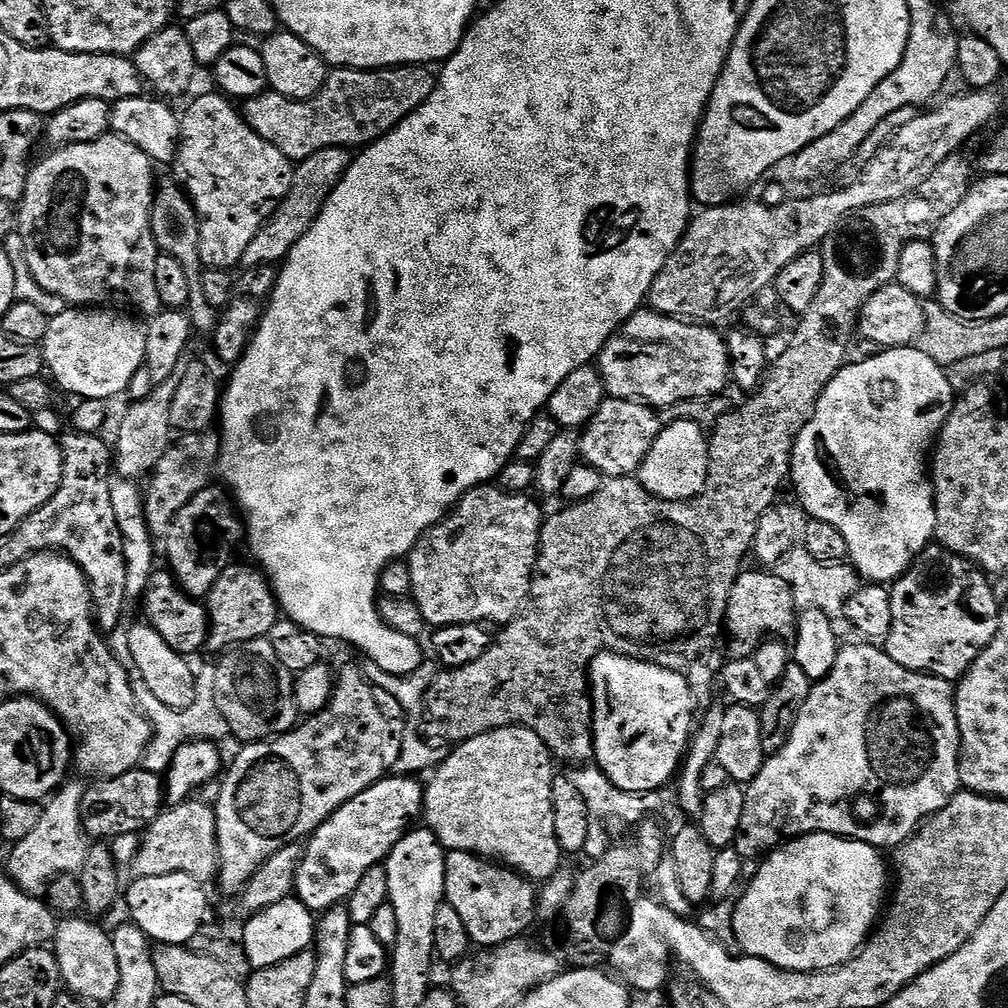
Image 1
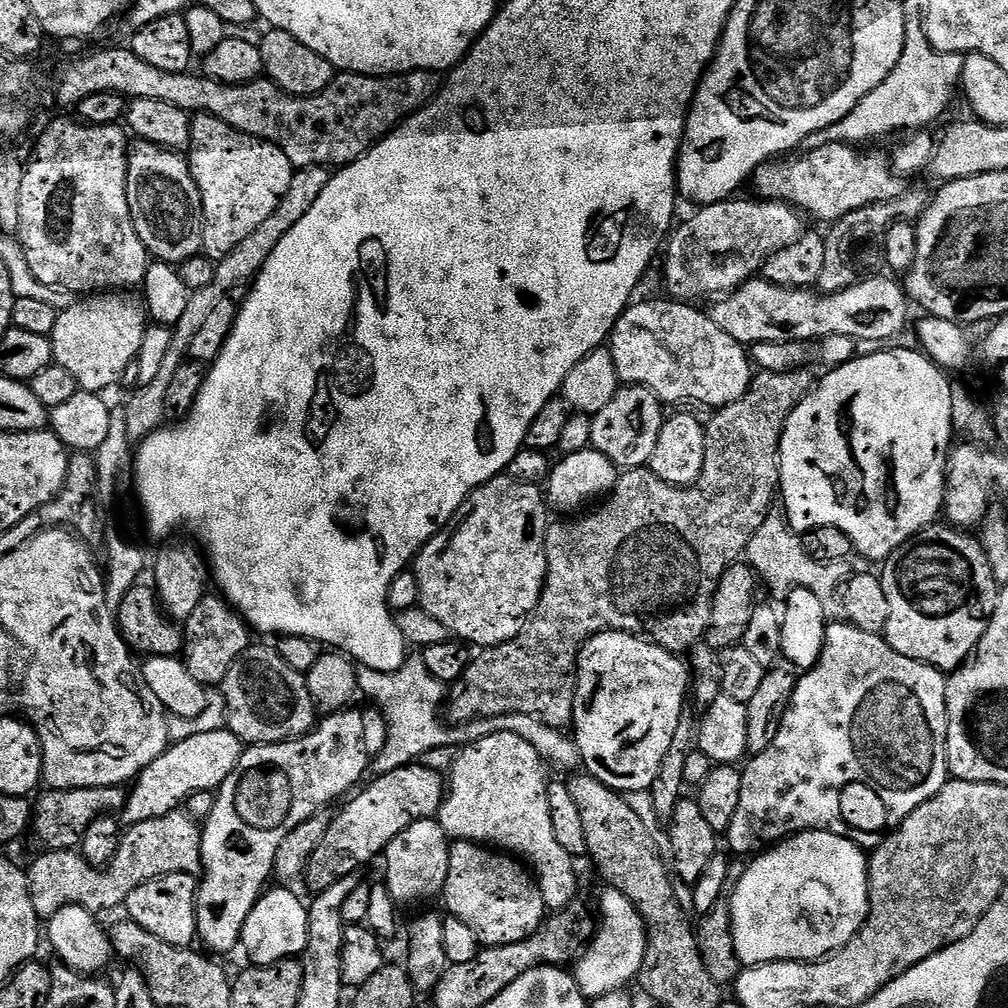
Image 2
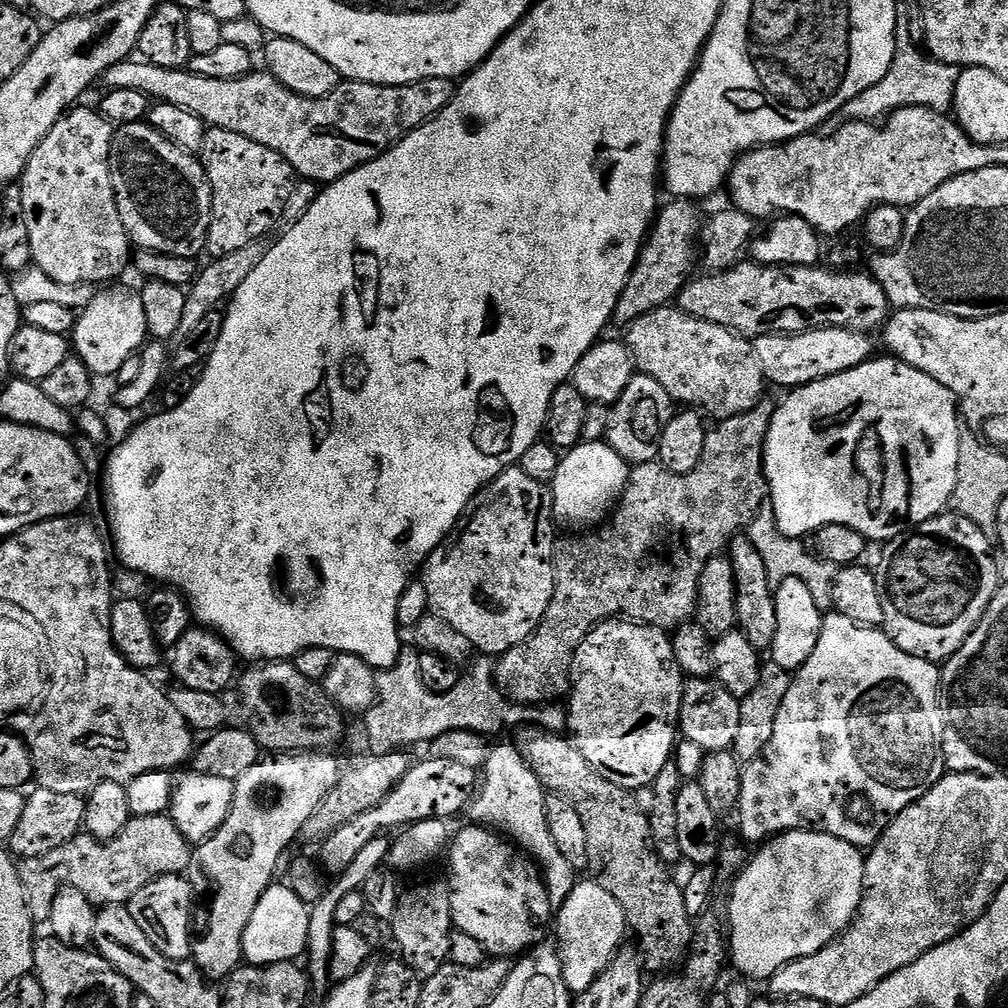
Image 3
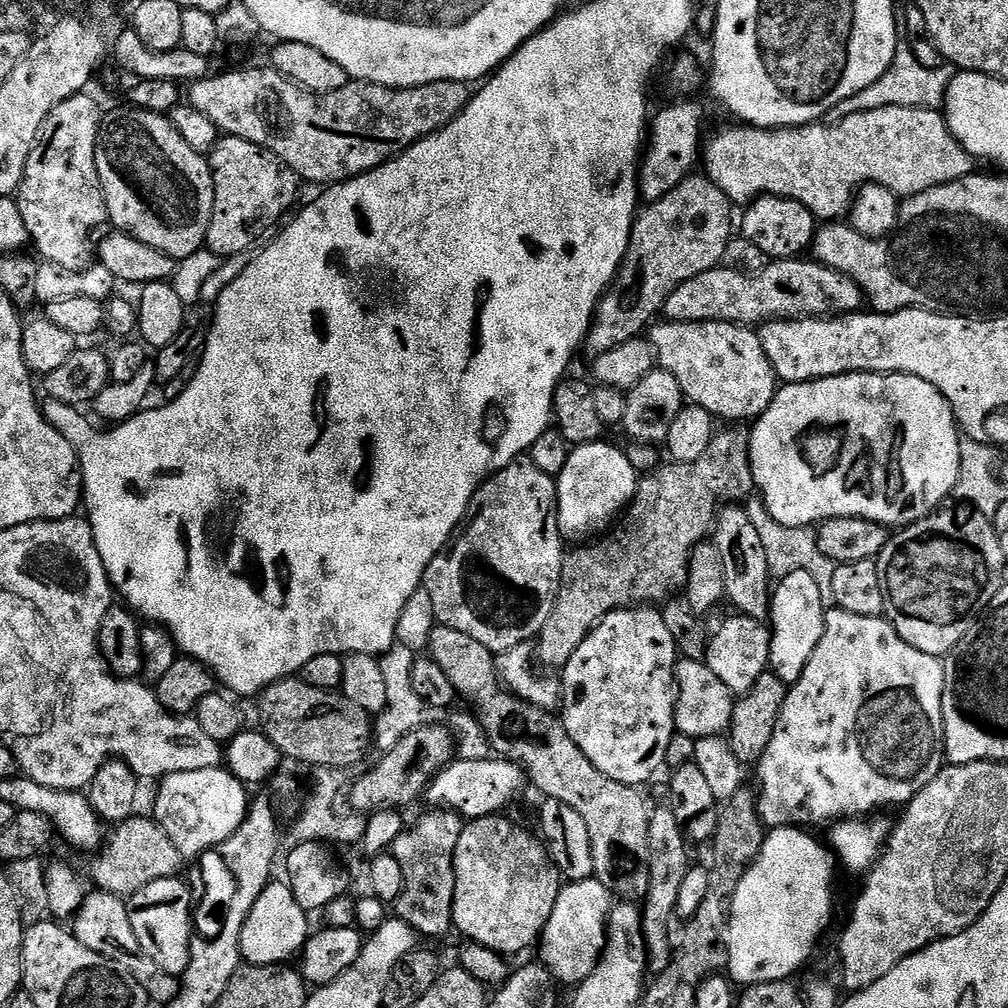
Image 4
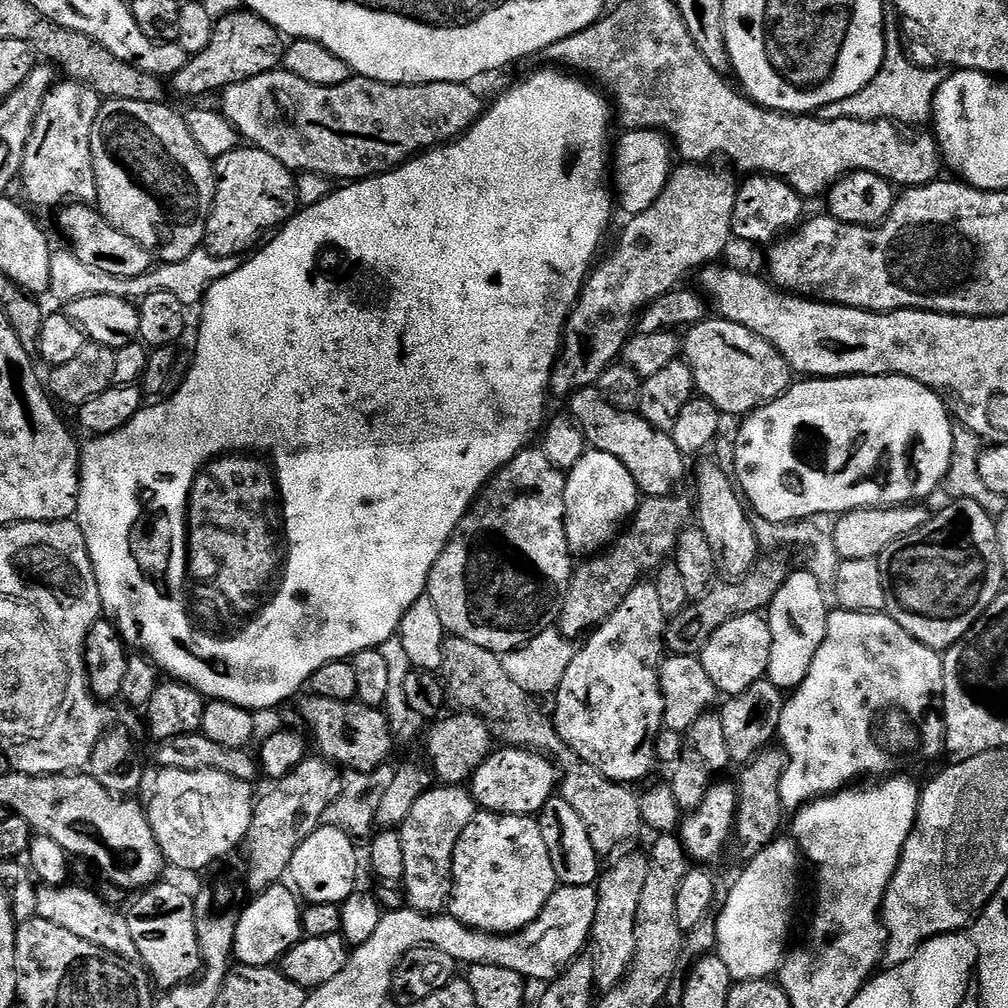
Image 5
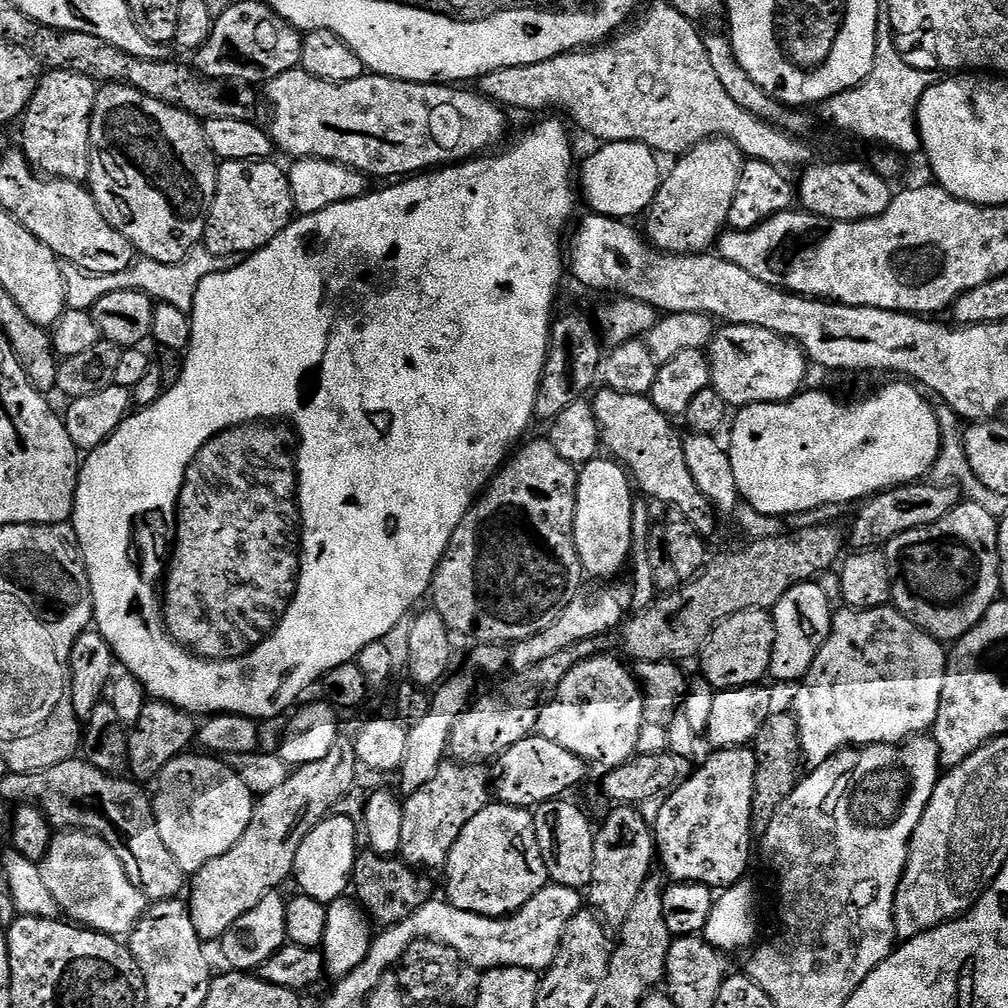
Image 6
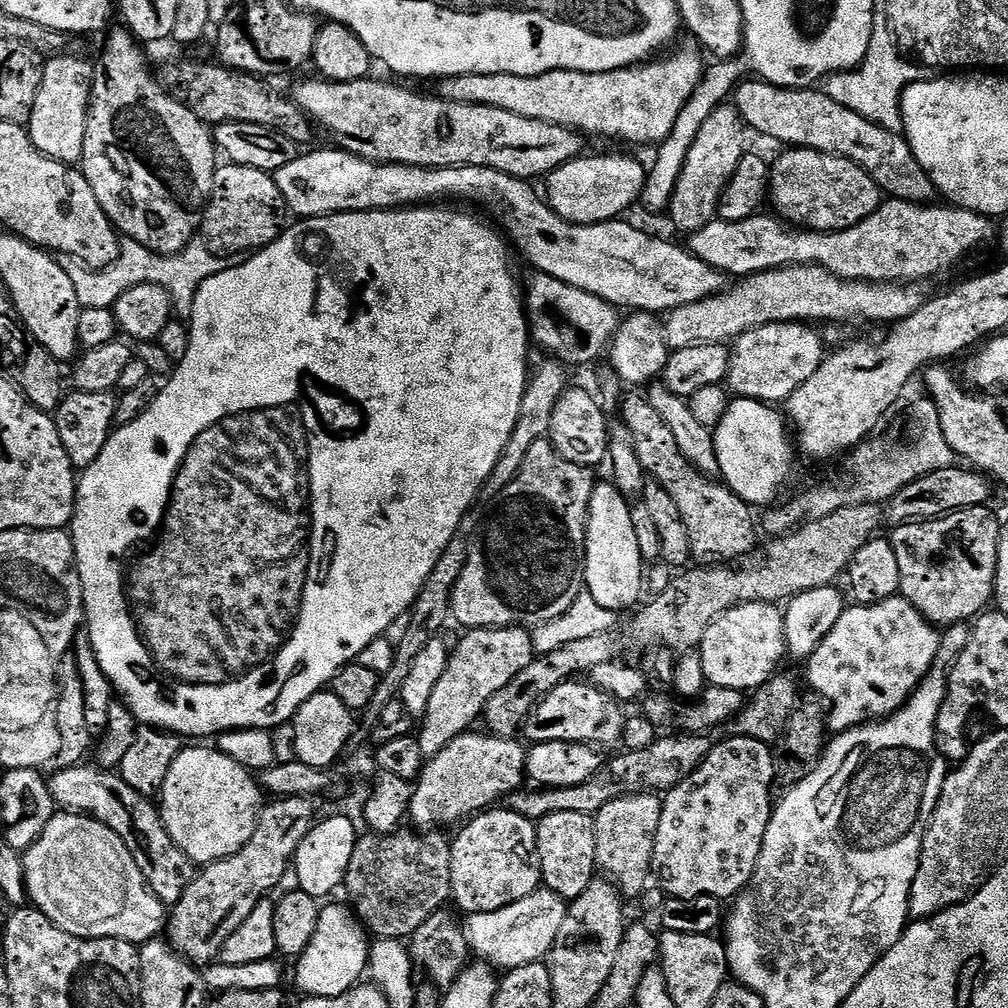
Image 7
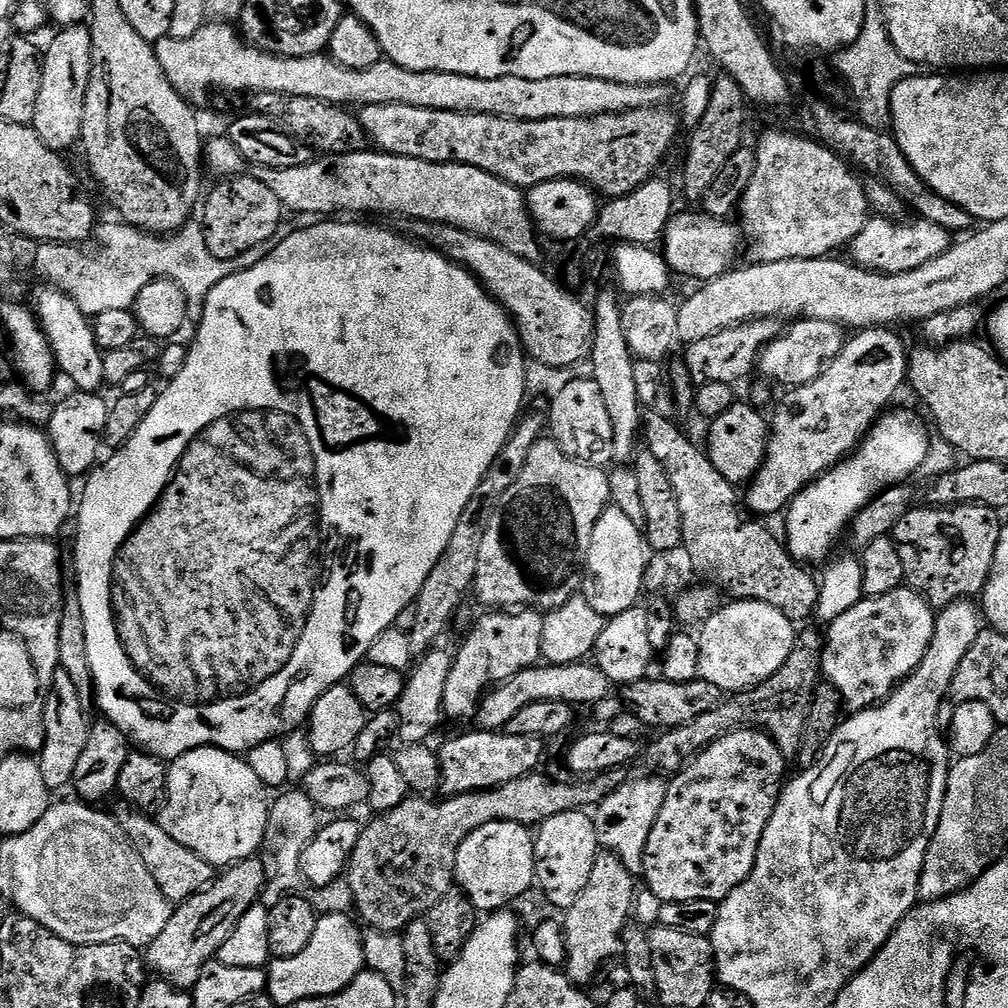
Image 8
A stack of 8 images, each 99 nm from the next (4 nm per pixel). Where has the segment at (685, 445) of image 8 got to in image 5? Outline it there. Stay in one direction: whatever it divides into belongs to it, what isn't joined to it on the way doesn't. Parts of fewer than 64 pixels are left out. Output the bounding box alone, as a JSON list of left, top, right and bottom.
[566,386,685,497]

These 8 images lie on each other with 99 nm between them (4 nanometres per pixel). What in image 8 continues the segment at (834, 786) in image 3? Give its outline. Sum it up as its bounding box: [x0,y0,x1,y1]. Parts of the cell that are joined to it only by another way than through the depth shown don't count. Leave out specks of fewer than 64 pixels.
[820,586,936,713]

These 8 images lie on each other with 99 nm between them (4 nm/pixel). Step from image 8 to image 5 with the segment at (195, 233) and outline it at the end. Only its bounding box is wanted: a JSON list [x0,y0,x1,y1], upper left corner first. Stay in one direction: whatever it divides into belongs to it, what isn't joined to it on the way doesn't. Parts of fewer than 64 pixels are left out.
[48,246,242,310]

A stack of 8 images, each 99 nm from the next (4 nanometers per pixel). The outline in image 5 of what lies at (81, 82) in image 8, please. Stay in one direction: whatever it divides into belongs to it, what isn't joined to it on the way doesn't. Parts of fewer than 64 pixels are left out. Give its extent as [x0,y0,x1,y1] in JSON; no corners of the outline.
[20,78,102,210]

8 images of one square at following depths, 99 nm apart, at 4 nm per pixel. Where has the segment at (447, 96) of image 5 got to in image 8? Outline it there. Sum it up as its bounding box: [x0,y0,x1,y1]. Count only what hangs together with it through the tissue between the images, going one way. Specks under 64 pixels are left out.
[359,104,682,198]

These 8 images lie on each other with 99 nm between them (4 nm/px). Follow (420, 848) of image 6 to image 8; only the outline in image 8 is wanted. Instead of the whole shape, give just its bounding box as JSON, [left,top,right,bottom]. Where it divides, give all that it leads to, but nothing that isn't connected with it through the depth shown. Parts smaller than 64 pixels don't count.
[439,730,541,796]

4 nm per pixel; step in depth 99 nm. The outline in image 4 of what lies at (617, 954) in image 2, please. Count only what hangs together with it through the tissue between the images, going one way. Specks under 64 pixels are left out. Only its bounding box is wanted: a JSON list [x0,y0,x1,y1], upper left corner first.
[538,878,610,986]

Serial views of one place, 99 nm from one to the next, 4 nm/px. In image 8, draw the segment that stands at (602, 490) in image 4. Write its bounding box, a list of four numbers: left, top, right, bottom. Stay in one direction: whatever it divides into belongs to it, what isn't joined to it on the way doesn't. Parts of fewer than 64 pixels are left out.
[582,506,649,618]

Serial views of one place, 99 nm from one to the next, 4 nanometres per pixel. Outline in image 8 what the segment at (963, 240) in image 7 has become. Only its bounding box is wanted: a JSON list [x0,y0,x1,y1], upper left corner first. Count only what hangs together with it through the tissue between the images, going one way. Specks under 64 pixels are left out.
[662,210,954,282]

